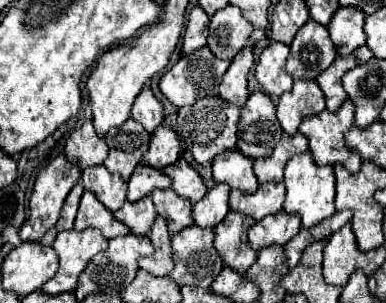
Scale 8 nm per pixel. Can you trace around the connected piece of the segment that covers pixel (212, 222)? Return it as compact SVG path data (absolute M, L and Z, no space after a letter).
M216 184L208 194L192 206L192 218L200 228L216 228L230 212L228 208L228 192L226 184Z

